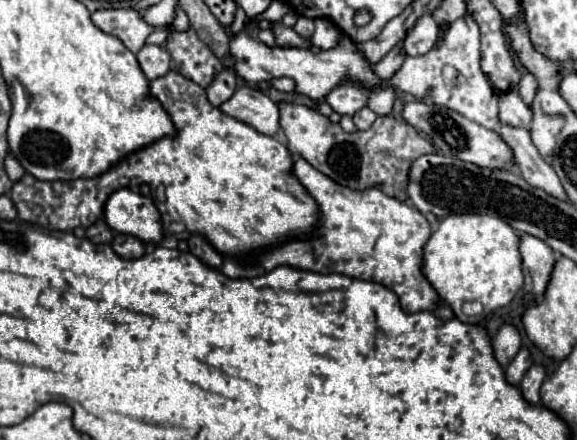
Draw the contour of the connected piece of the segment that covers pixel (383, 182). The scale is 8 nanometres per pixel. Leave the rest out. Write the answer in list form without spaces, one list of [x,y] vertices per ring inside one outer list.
[[[280,103],[280,127],[288,139],[288,147],[294,155],[306,159],[314,169],[328,175],[342,187],[350,187],[354,191],[380,189],[382,193],[396,197],[398,201],[406,201],[406,185],[408,171],[412,161],[422,155],[436,153],[434,145],[420,135],[412,125],[400,121],[392,115],[378,117],[374,125],[366,131],[346,133],[338,123],[330,123],[328,117],[312,111],[304,105]]]

